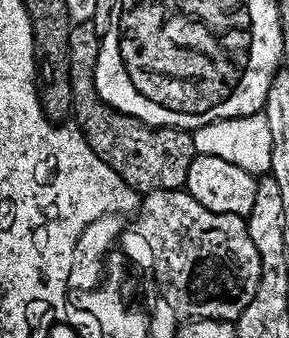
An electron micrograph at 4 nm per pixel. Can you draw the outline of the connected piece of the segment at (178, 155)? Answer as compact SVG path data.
M77 22L70 32L70 92L72 93L72 114L75 125L86 136L90 148L131 190L146 195L152 190L178 190L184 186L186 176L190 172L190 164L196 159L196 149L191 133L186 130L176 130L172 126L147 126L137 118L118 112L112 106L107 106L96 91L96 65L100 51L100 37L94 32L91 22Z

